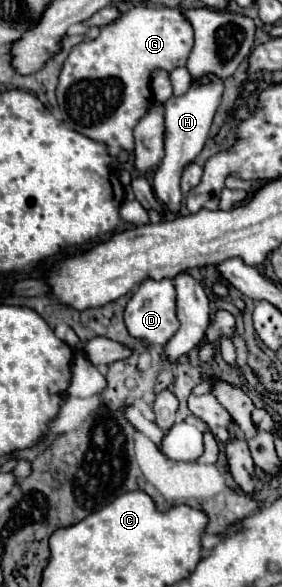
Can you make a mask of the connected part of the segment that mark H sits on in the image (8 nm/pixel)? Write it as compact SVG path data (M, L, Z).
M206 73L198 79L194 79L190 89L184 95L178 95L178 97L172 95L164 103L164 109L166 109L166 143L164 143L166 145L166 155L164 155L162 163L158 165L158 169L156 169L152 187L154 187L154 195L172 213L176 213L180 209L180 201L182 201L182 191L180 191L182 171L202 151L202 147L204 147L204 143L210 135L210 125L212 125L214 113L220 105L222 91L224 91L224 81L214 73Z

